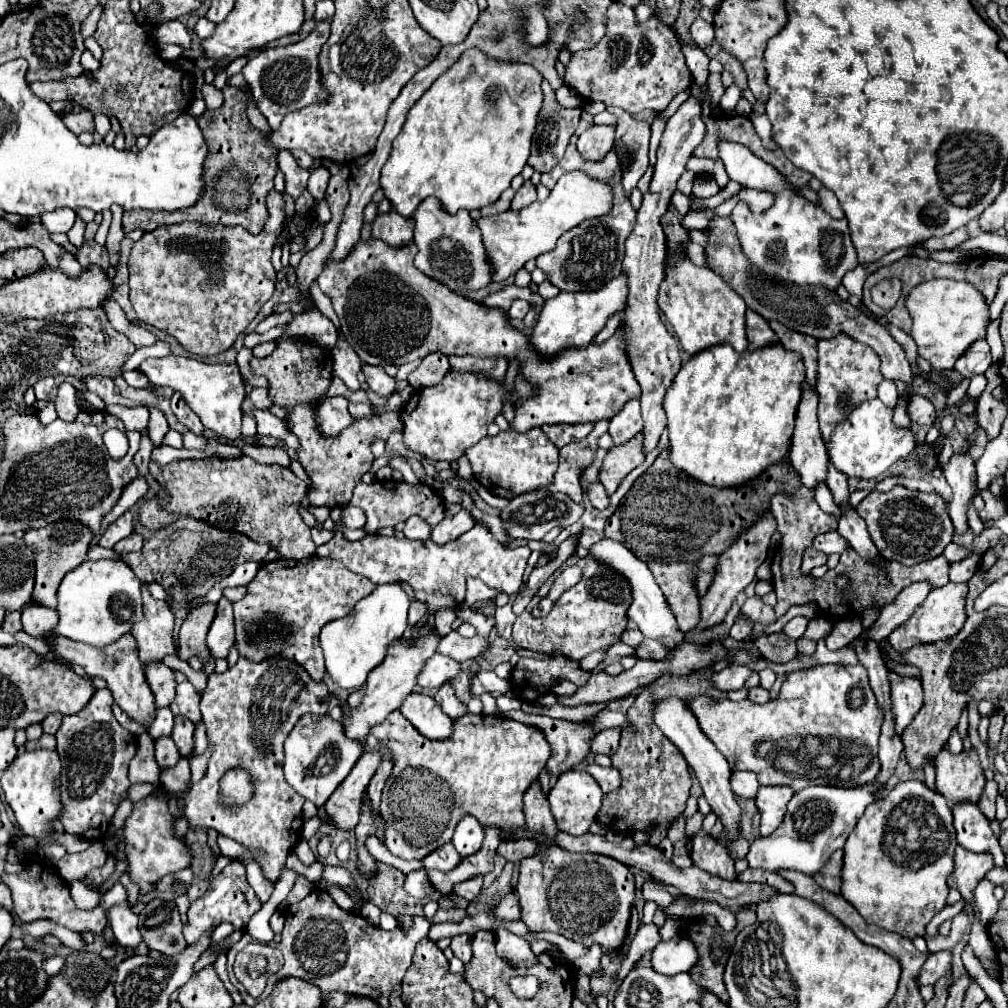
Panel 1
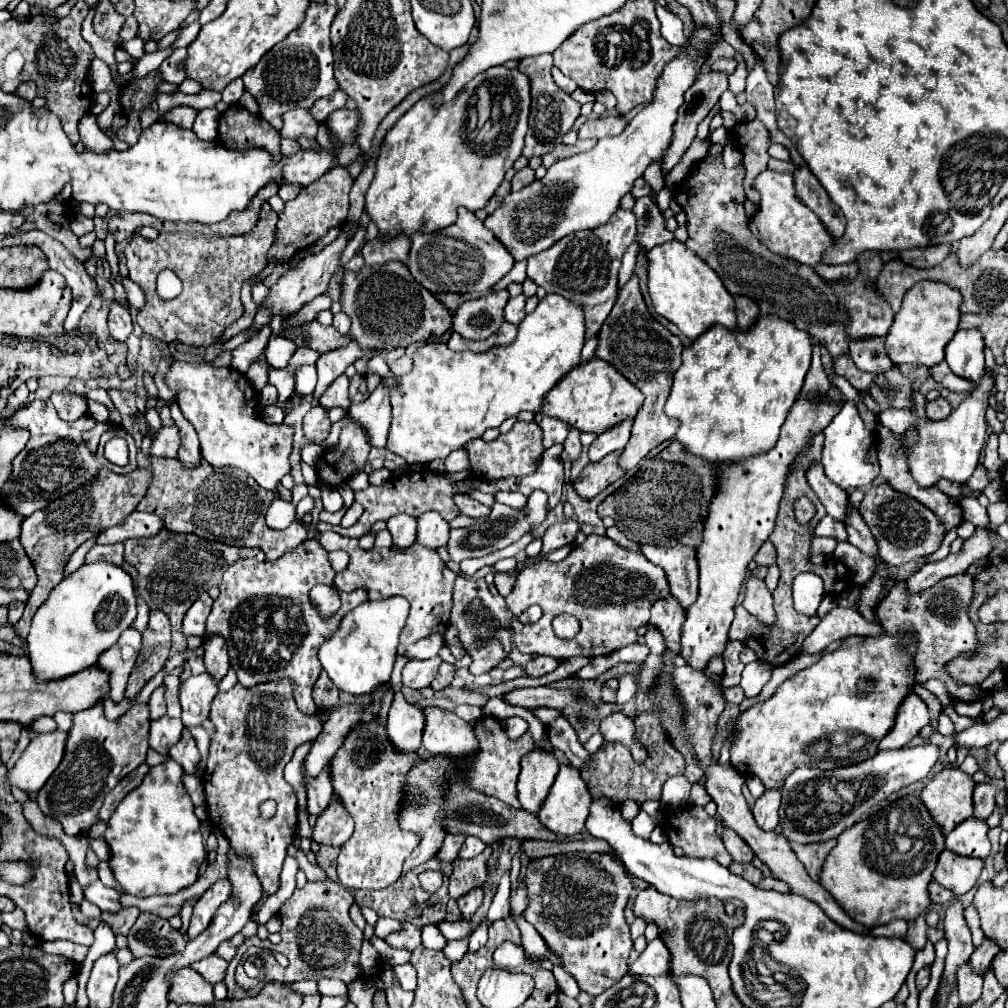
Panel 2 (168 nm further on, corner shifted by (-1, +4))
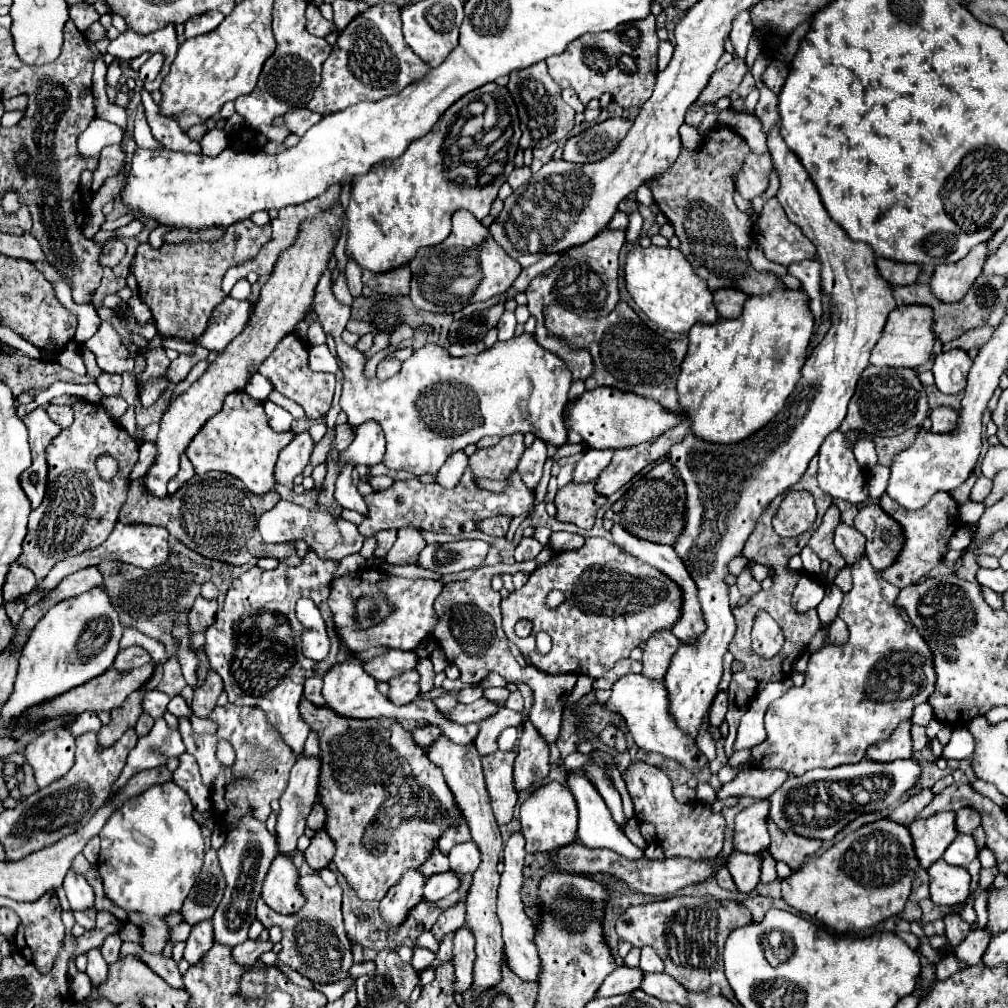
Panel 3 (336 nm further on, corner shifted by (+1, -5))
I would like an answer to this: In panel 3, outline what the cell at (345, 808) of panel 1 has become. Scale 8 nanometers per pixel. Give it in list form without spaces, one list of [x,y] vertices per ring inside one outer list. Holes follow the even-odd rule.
[[[322,829],[318,831],[314,837],[312,837],[312,843],[310,847],[306,849],[304,857],[306,857],[306,863],[310,865],[312,871],[320,871],[324,867],[330,865],[332,857],[334,857],[334,841],[330,839],[330,835]]]

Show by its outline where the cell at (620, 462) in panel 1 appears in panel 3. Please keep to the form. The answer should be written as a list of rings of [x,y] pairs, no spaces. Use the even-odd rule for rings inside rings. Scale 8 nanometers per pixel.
[[[594,481],[590,483],[568,483],[562,487],[556,497],[556,519],[574,523],[580,529],[592,529],[596,511],[606,503],[606,497],[600,497],[594,489]]]

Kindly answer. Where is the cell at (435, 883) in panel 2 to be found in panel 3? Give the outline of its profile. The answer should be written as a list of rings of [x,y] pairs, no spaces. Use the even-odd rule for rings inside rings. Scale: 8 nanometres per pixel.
[[[452,871],[438,873],[438,875],[434,875],[434,877],[430,877],[430,879],[426,881],[424,899],[426,899],[426,901],[440,901],[440,899],[444,899],[446,895],[450,895],[452,891],[456,891],[458,887],[460,887],[458,875],[454,875]]]

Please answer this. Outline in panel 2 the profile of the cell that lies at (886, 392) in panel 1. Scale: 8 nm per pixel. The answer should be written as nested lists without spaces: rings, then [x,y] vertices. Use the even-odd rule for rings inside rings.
[[[988,374],[980,378],[976,390],[944,420],[928,422],[918,420],[910,410],[882,410],[878,420],[888,426],[896,436],[908,426],[918,428],[918,444],[908,450],[908,466],[912,466],[912,476],[920,486],[934,486],[938,478],[948,478],[956,484],[966,484],[978,466],[978,456],[986,444],[986,422],[984,410],[988,406],[988,394],[992,390],[992,380]]]

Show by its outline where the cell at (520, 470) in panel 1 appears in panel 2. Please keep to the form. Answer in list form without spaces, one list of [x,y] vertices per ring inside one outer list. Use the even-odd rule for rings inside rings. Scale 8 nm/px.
[[[516,422],[510,432],[500,434],[492,442],[484,442],[482,438],[476,438],[464,446],[470,456],[470,472],[476,478],[488,478],[488,480],[500,480],[508,476],[528,476],[538,470],[538,460],[544,454],[542,444],[542,430],[536,422]]]

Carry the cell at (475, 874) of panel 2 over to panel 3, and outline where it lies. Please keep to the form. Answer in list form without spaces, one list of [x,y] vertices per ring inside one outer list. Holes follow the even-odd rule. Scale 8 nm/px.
[[[460,901],[458,905],[442,911],[442,915],[438,917],[438,921],[436,921],[434,927],[430,929],[430,933],[432,933],[438,941],[442,941],[444,935],[454,933],[456,929],[460,929],[460,927],[464,925],[464,917],[466,917],[466,903]]]

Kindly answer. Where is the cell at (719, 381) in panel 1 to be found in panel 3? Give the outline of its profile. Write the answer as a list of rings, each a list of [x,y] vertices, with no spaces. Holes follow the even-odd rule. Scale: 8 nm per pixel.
[[[802,289],[770,291],[770,295],[748,295],[738,319],[718,323],[696,323],[688,331],[688,353],[678,375],[680,407],[692,421],[692,433],[704,441],[736,443],[764,427],[784,407],[790,391],[800,379],[802,363],[808,357],[808,343],[814,333],[810,299]]]

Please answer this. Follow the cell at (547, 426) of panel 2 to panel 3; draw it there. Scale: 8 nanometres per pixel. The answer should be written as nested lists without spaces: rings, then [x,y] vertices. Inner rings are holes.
[[[536,439],[532,443],[532,447],[528,447],[518,463],[518,473],[522,475],[522,481],[526,483],[526,487],[530,487],[532,491],[536,489],[536,485],[542,479],[542,467],[546,461],[546,443],[542,439]]]

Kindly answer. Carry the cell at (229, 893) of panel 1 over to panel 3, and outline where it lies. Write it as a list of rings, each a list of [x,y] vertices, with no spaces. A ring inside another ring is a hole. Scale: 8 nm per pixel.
[[[202,921],[198,925],[192,927],[192,933],[186,941],[186,949],[184,949],[184,959],[189,964],[197,963],[214,944],[213,926],[210,921]]]

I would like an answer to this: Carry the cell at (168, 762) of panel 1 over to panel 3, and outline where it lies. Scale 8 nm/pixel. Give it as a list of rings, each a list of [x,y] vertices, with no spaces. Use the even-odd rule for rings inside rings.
[[[174,781],[154,785],[142,795],[130,797],[120,809],[116,809],[106,825],[100,831],[100,855],[98,855],[98,873],[104,883],[104,893],[110,901],[114,901],[118,907],[140,913],[142,923],[140,927],[140,945],[144,951],[160,955],[164,947],[170,941],[170,927],[166,925],[164,917],[168,913],[180,911],[184,905],[184,899],[188,897],[192,885],[196,883],[196,877],[202,869],[204,861],[204,837],[200,825],[192,817],[192,803],[186,791],[182,791]]]

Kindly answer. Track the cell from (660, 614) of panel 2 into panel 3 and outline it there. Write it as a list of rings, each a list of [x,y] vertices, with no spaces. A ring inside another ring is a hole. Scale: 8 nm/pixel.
[[[660,631],[654,633],[644,647],[644,659],[642,659],[642,675],[648,679],[662,681],[666,675],[666,669],[670,665],[672,655],[678,649],[678,639],[672,631]]]

